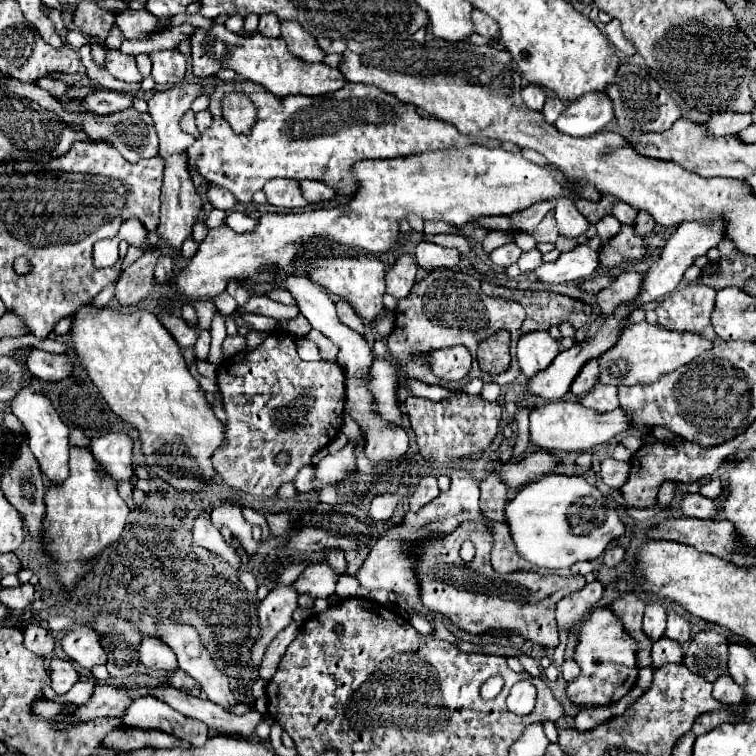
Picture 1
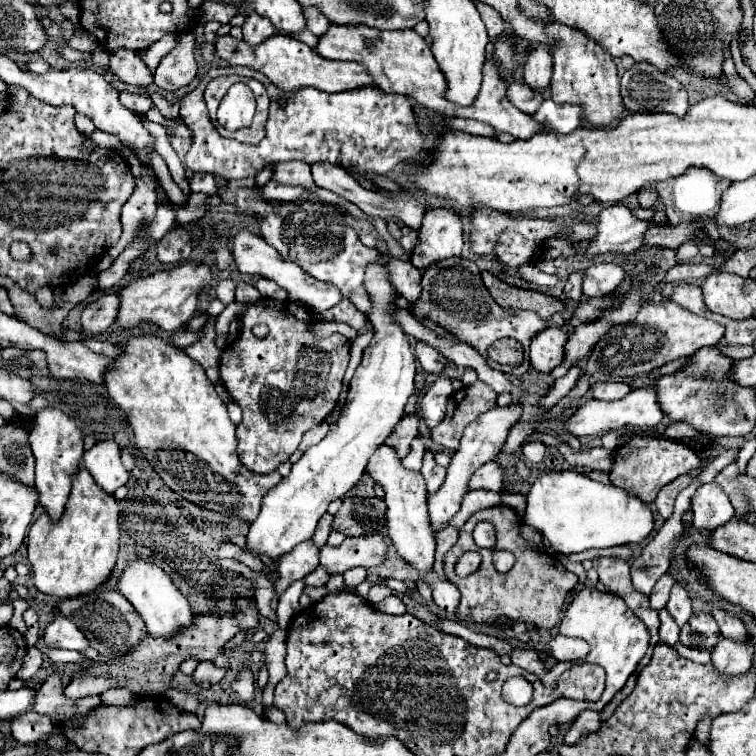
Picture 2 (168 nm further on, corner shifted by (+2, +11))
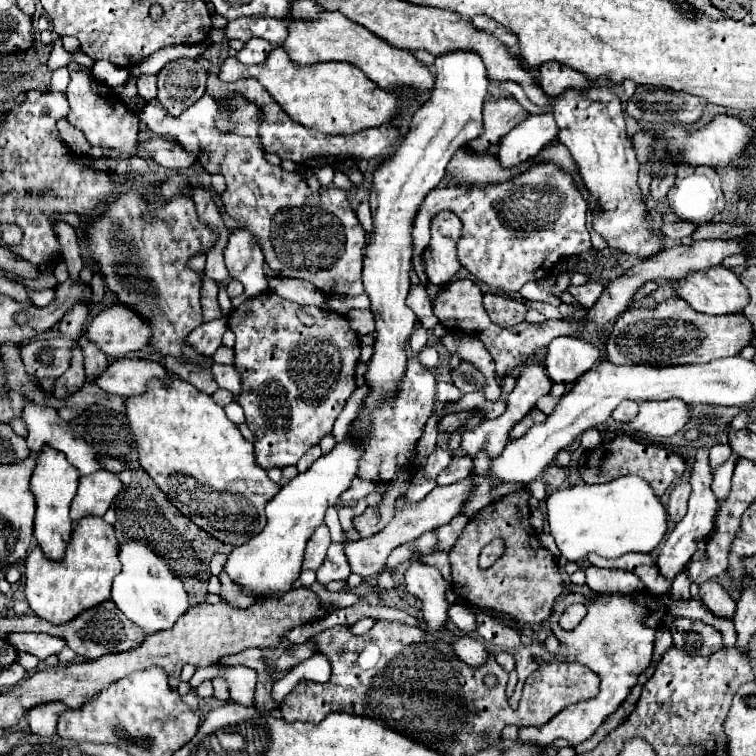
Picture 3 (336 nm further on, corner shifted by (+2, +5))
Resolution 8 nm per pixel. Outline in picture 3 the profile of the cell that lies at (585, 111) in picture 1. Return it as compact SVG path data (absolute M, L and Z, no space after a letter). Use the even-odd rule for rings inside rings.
M552 112L532 114L500 140L498 158L502 166L518 166L538 154L542 146L558 136L558 126Z

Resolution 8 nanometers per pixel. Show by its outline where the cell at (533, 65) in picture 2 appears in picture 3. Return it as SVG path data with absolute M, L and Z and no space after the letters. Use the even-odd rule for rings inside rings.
M544 62L538 68L538 86L544 90L546 96L554 98L560 92L564 92L566 88L584 88L588 86L588 80L584 74L580 74L578 70L560 64L560 62Z

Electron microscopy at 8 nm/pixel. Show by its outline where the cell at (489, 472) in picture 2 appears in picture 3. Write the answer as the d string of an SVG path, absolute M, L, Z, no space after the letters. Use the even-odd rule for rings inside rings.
M470 474L468 478L464 478L462 482L454 482L454 484L448 484L448 486L438 486L434 488L422 502L414 504L414 506L408 506L408 504L402 504L400 500L396 500L396 516L392 518L392 522L378 534L370 536L370 538L362 538L362 540L348 540L344 544L344 554L352 566L352 572L354 574L360 574L362 578L368 578L368 576L376 576L384 570L386 566L386 560L390 556L390 552L406 542L412 542L416 540L418 536L422 536L424 532L428 530L436 530L440 528L442 524L448 524L452 520L452 516L458 514L458 510L462 510L462 502L466 502L466 498L470 498L470 486L474 486L474 474Z

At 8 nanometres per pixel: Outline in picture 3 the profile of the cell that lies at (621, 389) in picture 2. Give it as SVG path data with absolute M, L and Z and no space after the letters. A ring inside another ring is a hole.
M626 400L626 402L620 402L620 404L618 404L618 408L612 412L612 418L614 418L616 422L628 422L628 420L634 418L636 414L638 414L638 402Z

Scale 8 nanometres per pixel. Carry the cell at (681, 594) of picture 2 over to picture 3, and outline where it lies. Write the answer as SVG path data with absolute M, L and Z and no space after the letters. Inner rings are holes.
M682 570L674 582L672 582L672 600L674 602L680 602L680 600L690 600L690 578L688 578L688 572Z

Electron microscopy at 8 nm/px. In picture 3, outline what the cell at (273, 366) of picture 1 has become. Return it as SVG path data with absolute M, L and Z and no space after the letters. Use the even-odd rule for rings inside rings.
M264 292L242 302L228 316L228 326L236 334L234 366L240 370L242 380L248 378L244 382L244 388L248 390L242 390L238 400L250 396L252 404L244 406L246 424L256 436L256 464L264 470L270 470L274 466L294 466L310 446L318 444L320 438L332 430L346 400L354 392L354 366L360 356L358 334L348 326L346 316L316 306L302 306L302 310L314 318L312 326L304 326L298 318L298 308L300 306L296 302L284 300L274 292Z

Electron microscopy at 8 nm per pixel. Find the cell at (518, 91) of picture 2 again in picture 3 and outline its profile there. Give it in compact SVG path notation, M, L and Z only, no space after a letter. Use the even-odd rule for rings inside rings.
M514 96L484 102L484 134L472 140L468 146L474 152L488 150L488 144L496 144L514 126L518 126L518 122L522 122L522 118L526 116L528 112L520 108Z

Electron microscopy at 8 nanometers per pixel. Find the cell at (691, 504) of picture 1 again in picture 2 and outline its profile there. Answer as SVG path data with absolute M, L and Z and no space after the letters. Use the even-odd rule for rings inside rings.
M712 482L698 488L698 492L692 498L694 508L694 522L692 526L702 532L712 532L720 526L724 526L734 516L734 508L724 490Z

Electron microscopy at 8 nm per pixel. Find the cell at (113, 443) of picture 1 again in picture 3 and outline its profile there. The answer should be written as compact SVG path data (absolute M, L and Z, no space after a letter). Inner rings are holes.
M98 470L94 474L82 476L78 484L78 492L70 506L72 522L78 522L86 514L104 516L104 512L112 506L112 500L122 490L122 482L118 476L108 470Z

